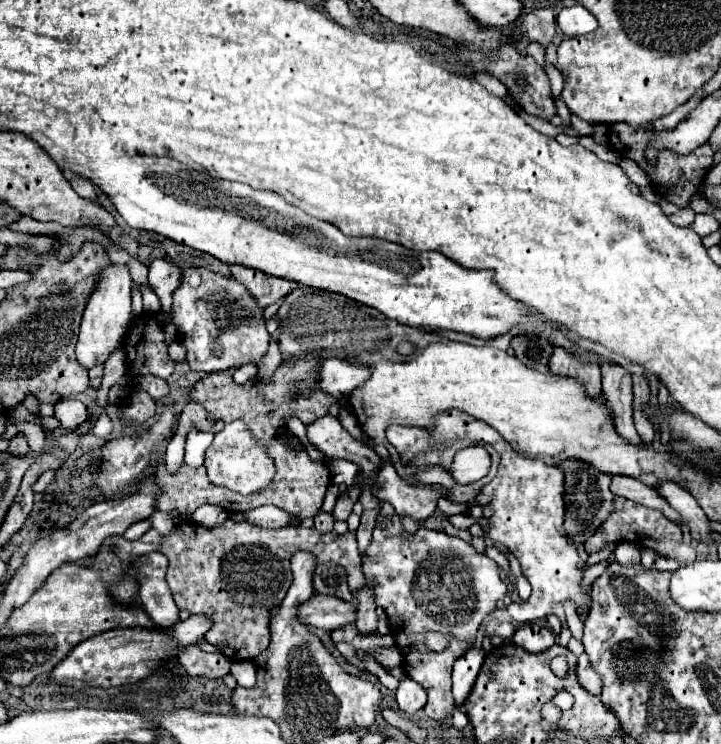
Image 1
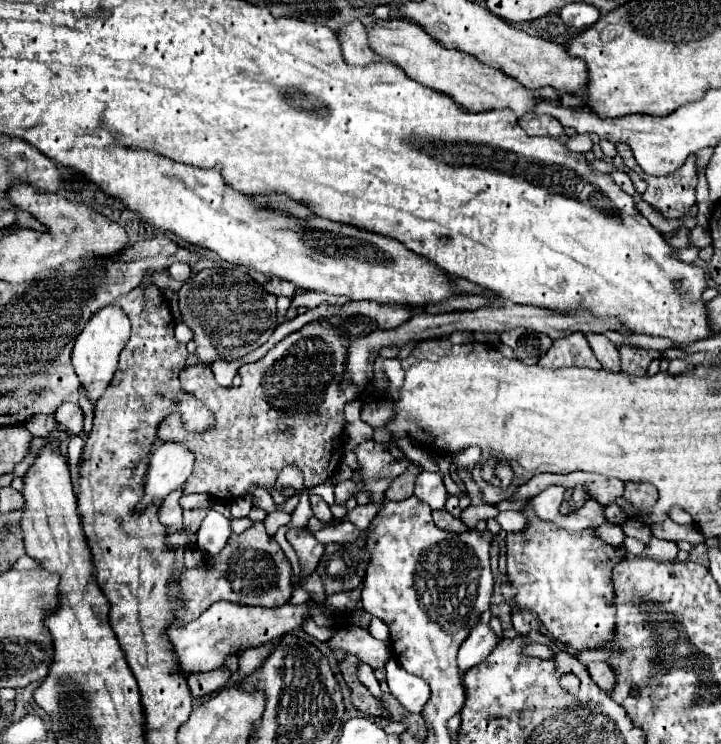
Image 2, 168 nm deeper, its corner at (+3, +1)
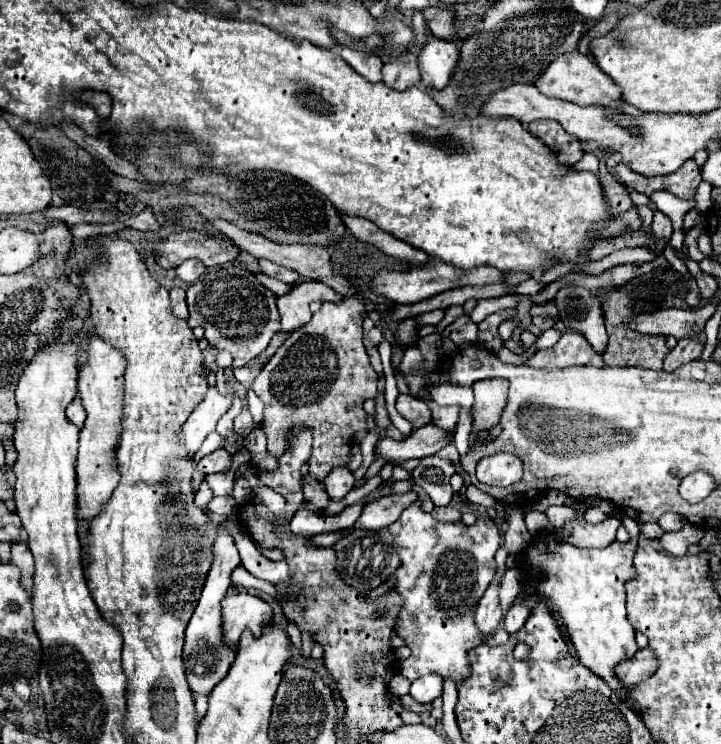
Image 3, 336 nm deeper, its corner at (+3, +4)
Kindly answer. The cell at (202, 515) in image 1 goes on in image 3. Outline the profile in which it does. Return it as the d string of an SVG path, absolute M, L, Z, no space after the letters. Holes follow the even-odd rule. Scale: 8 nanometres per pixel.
M220 526L218 530L218 538L216 544L212 548L214 552L214 562L212 562L212 570L208 572L200 602L186 626L186 634L184 634L184 650L182 650L182 658L184 658L184 670L186 670L186 680L188 686L192 690L192 694L204 694L210 696L210 690L214 690L214 686L226 678L232 662L236 660L236 650L230 650L230 646L222 646L222 612L220 612L220 602L224 600L228 588L232 586L232 572L236 566L240 566L240 554L232 542L232 536L228 534L226 526Z

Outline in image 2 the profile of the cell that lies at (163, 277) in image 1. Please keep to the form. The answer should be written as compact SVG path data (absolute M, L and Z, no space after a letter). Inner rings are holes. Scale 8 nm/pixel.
M174 263L174 265L170 265L168 273L172 279L184 283L190 277L190 267L188 267L188 263Z

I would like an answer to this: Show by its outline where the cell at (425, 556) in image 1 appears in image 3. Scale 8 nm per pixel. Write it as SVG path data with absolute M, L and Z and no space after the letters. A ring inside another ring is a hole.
M420 500L410 504L400 520L388 528L396 540L400 568L392 574L396 590L404 598L396 634L408 642L412 656L402 662L400 674L414 680L426 674L452 678L456 684L470 674L468 652L482 644L482 632L474 626L474 602L486 592L496 574L494 554L500 546L496 522L478 516L476 524L436 522L422 512Z

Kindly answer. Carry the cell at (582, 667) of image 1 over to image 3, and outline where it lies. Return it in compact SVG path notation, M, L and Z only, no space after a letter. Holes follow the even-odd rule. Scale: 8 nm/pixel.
M644 648L644 650L638 650L634 658L618 664L616 676L624 686L634 686L634 684L650 678L650 674L654 674L656 666L658 664L656 664L654 652L650 648Z

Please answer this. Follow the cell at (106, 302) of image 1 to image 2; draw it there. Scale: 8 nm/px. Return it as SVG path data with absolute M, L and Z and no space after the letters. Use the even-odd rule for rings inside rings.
M116 303L96 311L82 329L82 333L78 335L72 351L72 365L76 369L76 375L80 377L82 387L88 391L92 401L98 401L102 397L104 389L114 377L114 371L118 369L118 355L124 349L128 337L130 337L130 319Z

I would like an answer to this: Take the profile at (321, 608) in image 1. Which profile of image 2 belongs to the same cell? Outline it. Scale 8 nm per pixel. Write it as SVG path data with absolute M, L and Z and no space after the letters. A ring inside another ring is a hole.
M310 599L302 605L280 605L278 609L262 609L262 607L250 607L250 605L236 605L236 603L214 603L208 607L198 619L190 623L172 623L166 631L166 637L172 645L172 651L176 653L178 667L184 675L200 673L200 671L212 671L216 667L224 665L224 659L228 655L236 655L244 649L258 647L266 641L278 639L284 633L302 627L306 617L310 617L310 611L316 607L316 603Z

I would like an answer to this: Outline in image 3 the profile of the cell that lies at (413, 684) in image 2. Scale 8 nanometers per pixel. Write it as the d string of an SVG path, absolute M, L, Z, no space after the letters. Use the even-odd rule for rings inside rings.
M440 674L422 676L412 682L410 696L422 704L430 704L430 702L434 702L434 698L438 698L442 694L442 682L444 682L444 678Z

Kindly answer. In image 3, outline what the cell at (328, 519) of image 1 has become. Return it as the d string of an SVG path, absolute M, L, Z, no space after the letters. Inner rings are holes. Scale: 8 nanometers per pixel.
M306 474L306 476L302 478L302 488L304 488L304 498L306 498L306 502L316 504L318 508L324 508L324 506L328 504L330 498L328 498L322 482L314 482L314 480L310 478L310 474Z

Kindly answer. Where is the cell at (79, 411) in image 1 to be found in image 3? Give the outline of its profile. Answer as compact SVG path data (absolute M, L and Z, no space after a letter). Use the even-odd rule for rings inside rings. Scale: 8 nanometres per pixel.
M72 402L72 404L68 406L68 410L66 410L66 418L68 418L72 424L76 424L78 428L82 428L82 426L84 426L84 420L86 420L86 410L84 410L84 406L82 406L80 402Z

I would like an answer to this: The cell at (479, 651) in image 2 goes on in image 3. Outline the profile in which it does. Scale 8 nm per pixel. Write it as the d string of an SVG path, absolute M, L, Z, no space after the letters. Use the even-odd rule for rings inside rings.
M504 570L502 574L496 574L496 578L490 582L488 590L484 592L478 608L476 608L476 626L488 636L492 630L496 630L496 626L500 624L502 620L502 608L500 608L500 596L498 596L498 590L502 586L502 576L504 576Z

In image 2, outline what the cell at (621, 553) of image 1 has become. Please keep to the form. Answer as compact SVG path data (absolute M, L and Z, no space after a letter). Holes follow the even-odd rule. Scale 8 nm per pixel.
M652 537L646 543L646 549L644 549L646 557L658 559L658 561L676 559L676 553L678 553L678 547L676 547L674 541L664 541L664 539L658 539L658 537Z

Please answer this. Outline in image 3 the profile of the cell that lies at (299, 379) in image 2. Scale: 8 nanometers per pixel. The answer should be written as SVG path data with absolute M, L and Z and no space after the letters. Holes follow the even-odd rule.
M344 296L340 302L324 302L308 324L290 334L254 380L254 392L266 406L262 428L268 436L268 454L280 458L294 426L310 426L313 448L308 464L316 480L324 480L336 466L348 466L354 434L368 428L362 404L376 396L378 374L362 344L364 314L364 296Z

